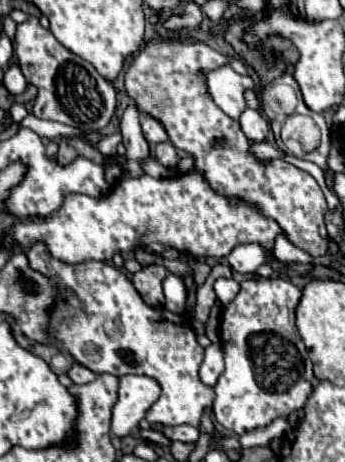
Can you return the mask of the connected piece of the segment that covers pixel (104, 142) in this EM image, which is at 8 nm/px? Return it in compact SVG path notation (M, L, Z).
M114 133L114 135L108 135L108 137L100 139L100 141L96 143L96 149L98 149L102 155L112 157L112 155L116 155L116 147L118 147L120 141L122 141L122 135L120 135L120 133Z

